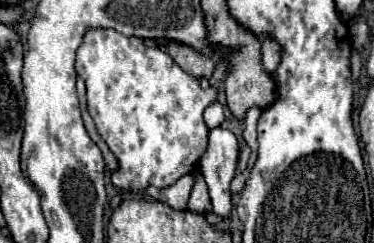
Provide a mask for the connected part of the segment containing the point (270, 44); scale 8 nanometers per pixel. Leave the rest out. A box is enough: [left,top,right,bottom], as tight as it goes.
[262,35,282,77]

